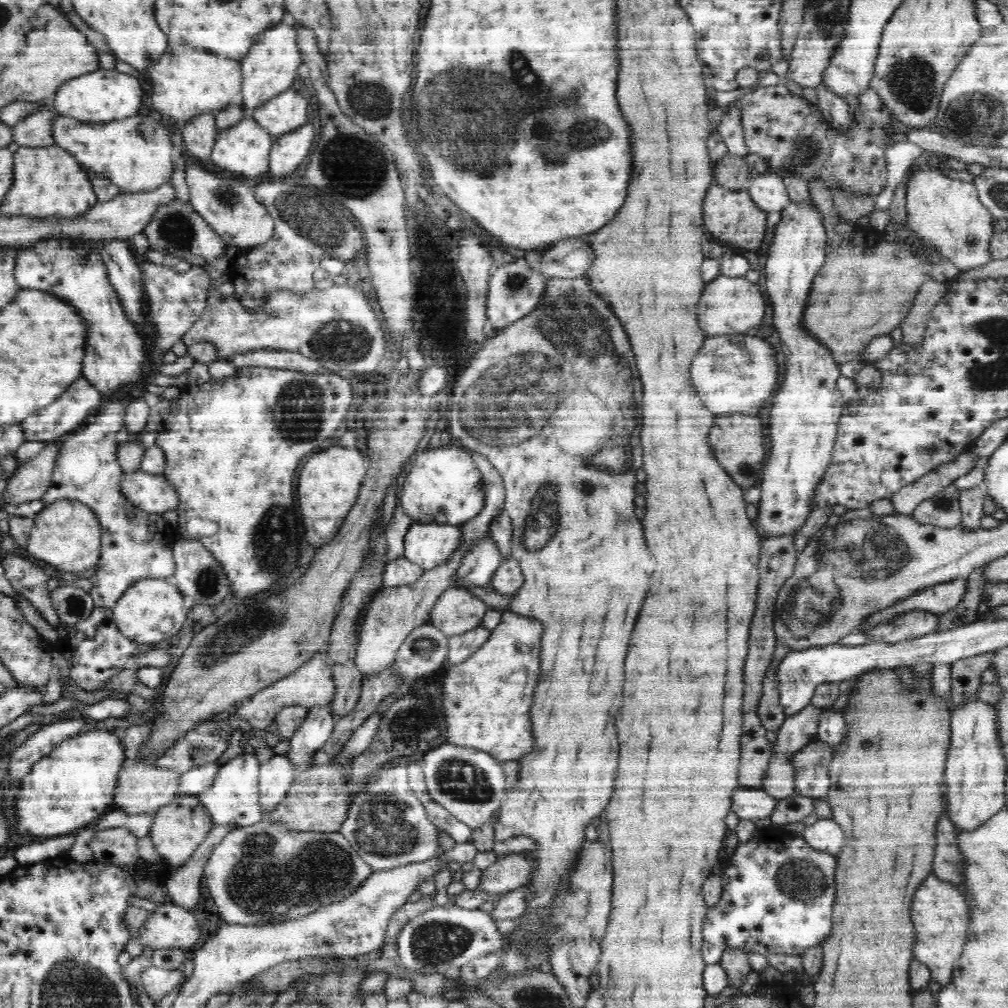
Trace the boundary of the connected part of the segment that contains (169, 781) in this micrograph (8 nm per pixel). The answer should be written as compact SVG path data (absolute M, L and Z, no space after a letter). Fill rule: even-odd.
M139 725L129 726L121 730L124 736L124 762L118 772L118 784L114 788L114 802L112 810L121 810L126 814L155 814L159 808L172 802L177 795L179 772L172 772L155 765L146 765L139 760ZM137 751L137 752L132 752Z

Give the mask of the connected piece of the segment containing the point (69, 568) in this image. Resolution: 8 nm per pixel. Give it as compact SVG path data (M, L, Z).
M66 500L45 505L37 514L26 550L31 558L44 560L64 573L80 573L97 564L101 543L102 527L94 511L80 502Z

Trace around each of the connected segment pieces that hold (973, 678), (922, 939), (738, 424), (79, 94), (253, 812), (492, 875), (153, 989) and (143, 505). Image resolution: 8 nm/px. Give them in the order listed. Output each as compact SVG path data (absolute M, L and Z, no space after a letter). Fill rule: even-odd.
M994 651L978 654L970 658L962 658L951 663L951 702L952 706L964 704L976 697L982 673L989 668L990 654Z
M930 874L922 882L922 890L914 896L910 904L910 918L917 932L913 954L916 961L925 965L931 971L931 981L939 985L949 985L953 981L954 962L958 960L968 942L968 902L966 898L954 888L953 884L940 880L936 875ZM930 886L930 888L928 888Z
M742 414L716 418L714 428L710 430L710 442L714 442L714 454L718 454L718 462L722 462L721 466L726 468L726 473L734 478L737 486L744 490L758 484L766 466L766 426L762 426L760 418Z
M98 69L66 81L50 99L55 115L84 123L108 123L134 117L142 108L144 92L136 76L113 70Z
M245 753L232 758L220 766L212 784L204 792L197 794L198 802L205 806L213 826L234 822L240 827L245 827L258 824L265 818L259 805L259 766L260 763L254 754Z
M525 854L498 858L488 868L481 870L481 879L477 888L492 895L504 896L529 882L534 866L536 866L534 858L528 858Z
M151 965L142 972L144 989L155 1001L163 999L170 992L174 992L178 986L183 985L185 975L182 968L177 970L163 970Z
M143 471L126 474L119 482L119 490L126 502L149 513L162 515L167 510L176 510L179 503L178 493L164 474Z

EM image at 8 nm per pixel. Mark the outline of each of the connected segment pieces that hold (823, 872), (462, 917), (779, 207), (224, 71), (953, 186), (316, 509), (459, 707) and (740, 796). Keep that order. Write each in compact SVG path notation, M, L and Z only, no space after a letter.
M792 836L792 844L742 841L736 848L721 877L724 892L719 901L708 908L703 922L702 957L706 965L719 964L728 950L758 952L760 955L788 954L802 956L806 950L821 947L831 936L833 906L837 896L835 870L837 857L814 850L802 837Z
M449 903L445 906L434 904L432 908L418 914L405 924L397 937L398 960L403 968L415 974L443 974L449 968L461 968L475 958L485 956L490 953L500 953L511 944L511 936L498 931L498 924L490 917L490 913L480 909L468 910Z
M776 172L754 176L747 191L754 203L767 212L781 212L790 203L785 182Z
M188 46L170 47L150 70L153 86L152 106L160 115L174 119L181 128L201 115L222 111L230 102L237 102L241 94L240 61L218 57Z
M925 164L909 175L906 183L907 225L917 236L932 244L959 272L992 263L990 238L995 220L982 204L973 182L952 179Z
M324 448L324 452L308 458L298 478L298 504L306 522L308 543L322 547L341 530L348 513L356 505L368 467L368 457L356 448Z
M503 611L500 623L492 629L490 638L468 660L448 666L436 689L442 695L448 743L463 748L478 748L490 752L498 760L518 760L534 750L534 734L530 722L530 708L534 704L534 690L540 678L540 640L544 626L538 619L512 611Z
M738 788L734 791L732 802L730 802L730 811L737 814L738 818L753 820L762 823L767 819L776 808L778 799L770 796L764 789L742 789Z

